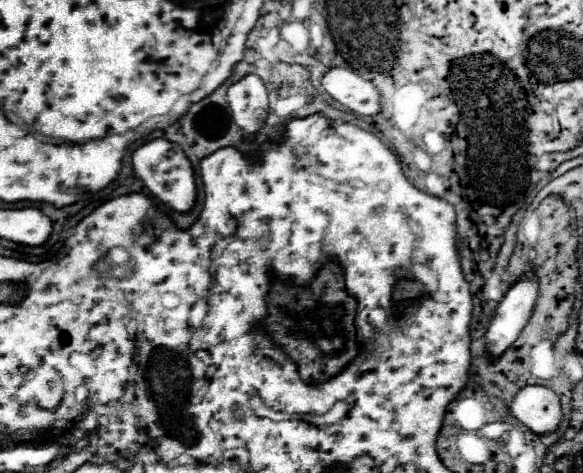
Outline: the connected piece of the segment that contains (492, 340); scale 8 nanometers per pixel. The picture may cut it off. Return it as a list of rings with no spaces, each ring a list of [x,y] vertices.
[[[526,271],[504,295],[486,333],[486,351],[490,357],[502,355],[520,335],[534,313],[538,299],[536,271]]]

